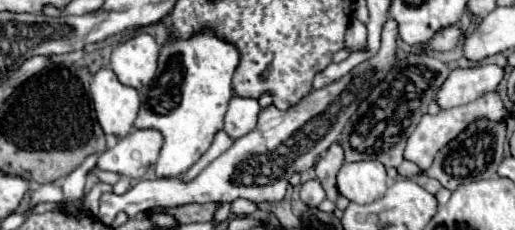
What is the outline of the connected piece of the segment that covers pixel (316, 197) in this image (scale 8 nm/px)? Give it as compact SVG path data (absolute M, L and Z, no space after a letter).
M309 180L301 186L301 200L309 206L309 208L317 208L323 200L325 200L325 190L321 190L321 182L317 180Z

